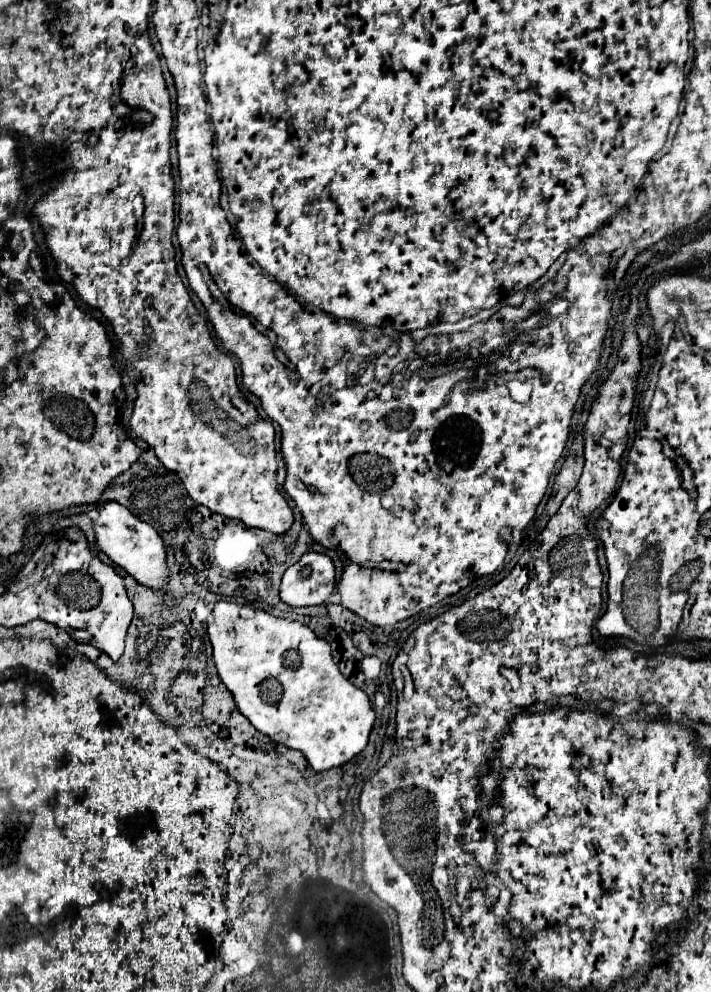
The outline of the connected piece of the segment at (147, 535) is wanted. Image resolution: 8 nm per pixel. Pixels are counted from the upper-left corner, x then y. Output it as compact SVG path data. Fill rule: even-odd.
M106 502L100 512L94 514L94 532L98 540L98 548L120 568L124 568L138 584L164 590L168 584L168 562L166 562L166 546L160 534L138 516L134 516L128 508L118 502Z

